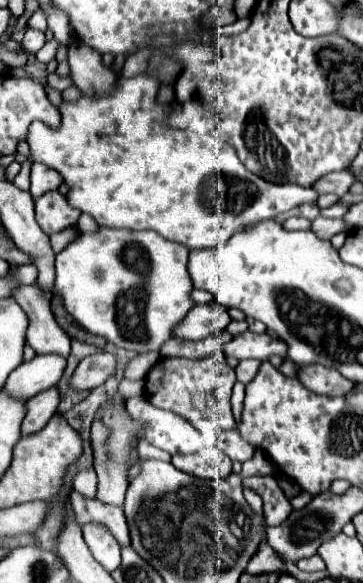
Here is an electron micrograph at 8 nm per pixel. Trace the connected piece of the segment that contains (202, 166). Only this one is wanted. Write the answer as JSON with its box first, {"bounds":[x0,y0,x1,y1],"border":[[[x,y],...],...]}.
{"bounds":[28,75,318,249],"border":[[[138,75],[138,77],[132,77],[132,79],[118,79],[118,87],[112,95],[108,97],[80,97],[76,103],[66,103],[62,101],[62,107],[60,107],[60,113],[62,113],[62,123],[58,129],[50,129],[46,127],[44,123],[36,121],[30,125],[30,131],[28,131],[28,145],[30,145],[30,153],[32,153],[32,161],[36,163],[44,163],[46,167],[52,167],[56,169],[62,177],[64,177],[64,183],[70,187],[70,193],[66,195],[68,197],[68,203],[84,213],[90,213],[94,217],[94,221],[100,225],[100,227],[124,227],[124,229],[152,229],[152,231],[158,231],[164,239],[168,241],[176,241],[188,249],[208,249],[208,247],[216,247],[220,245],[220,241],[226,241],[230,235],[234,235],[236,231],[240,229],[246,229],[248,225],[252,223],[258,223],[258,221],[264,221],[264,219],[274,219],[278,213],[284,213],[300,203],[316,203],[318,201],[318,193],[312,189],[312,187],[300,187],[300,185],[274,185],[274,183],[268,183],[260,177],[256,177],[254,173],[250,173],[242,163],[240,159],[236,157],[236,151],[216,139],[216,137],[210,137],[210,135],[194,135],[194,133],[186,133],[186,131],[180,131],[180,129],[168,129],[164,127],[164,119],[166,119],[166,111],[164,111],[164,105],[156,103],[156,93],[158,93],[158,81],[148,77],[148,75]]]}

